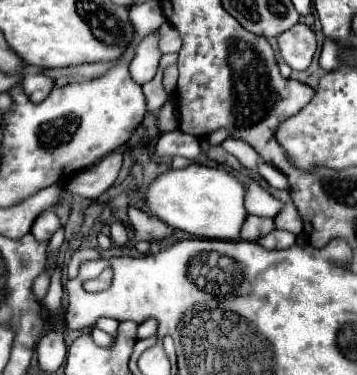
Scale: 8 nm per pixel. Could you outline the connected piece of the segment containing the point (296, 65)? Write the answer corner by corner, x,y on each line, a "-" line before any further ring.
296,23
276,39
282,59
294,71
304,71
312,63
312,57
316,53
316,37
306,23

